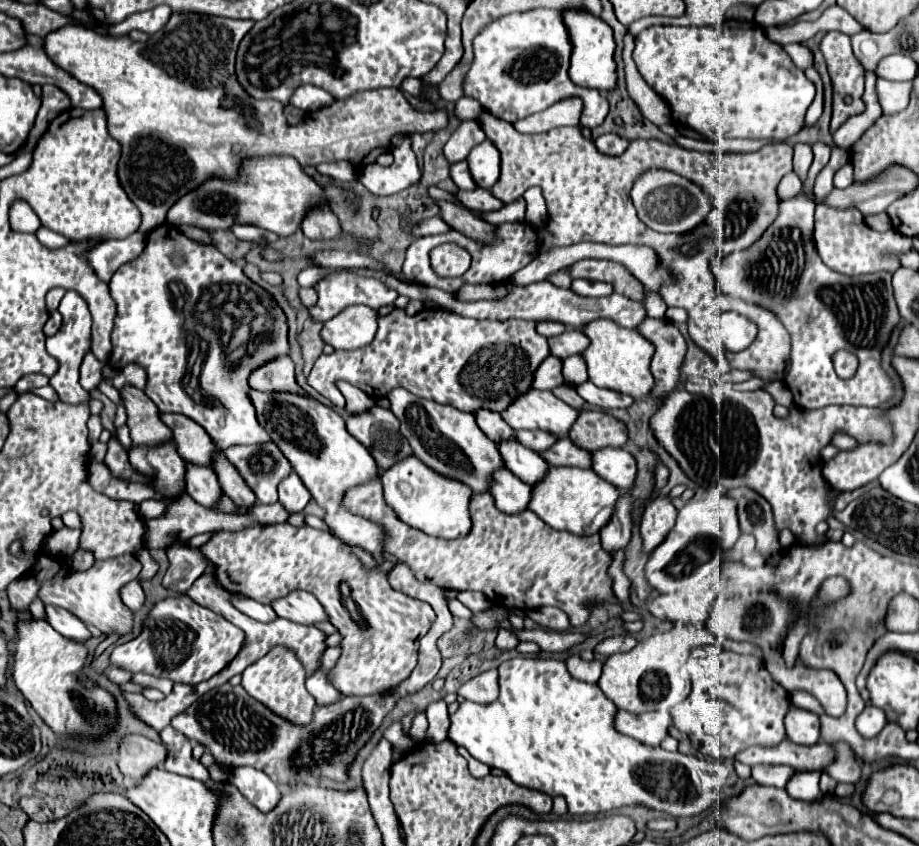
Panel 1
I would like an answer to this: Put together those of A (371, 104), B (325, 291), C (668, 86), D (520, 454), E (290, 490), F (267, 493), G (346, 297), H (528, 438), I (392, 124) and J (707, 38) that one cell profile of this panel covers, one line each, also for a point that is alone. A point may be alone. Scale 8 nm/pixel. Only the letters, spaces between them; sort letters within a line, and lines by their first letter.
A I
B G
C J
D
E
F
H

